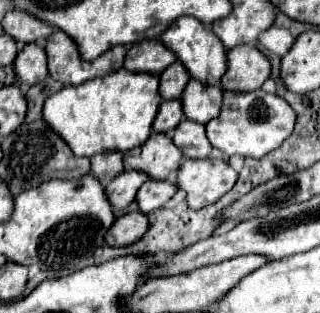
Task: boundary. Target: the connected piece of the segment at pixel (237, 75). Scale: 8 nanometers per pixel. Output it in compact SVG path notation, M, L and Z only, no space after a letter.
M235 47L227 51L227 71L221 79L223 91L255 91L269 77L271 65L267 57L255 47Z

